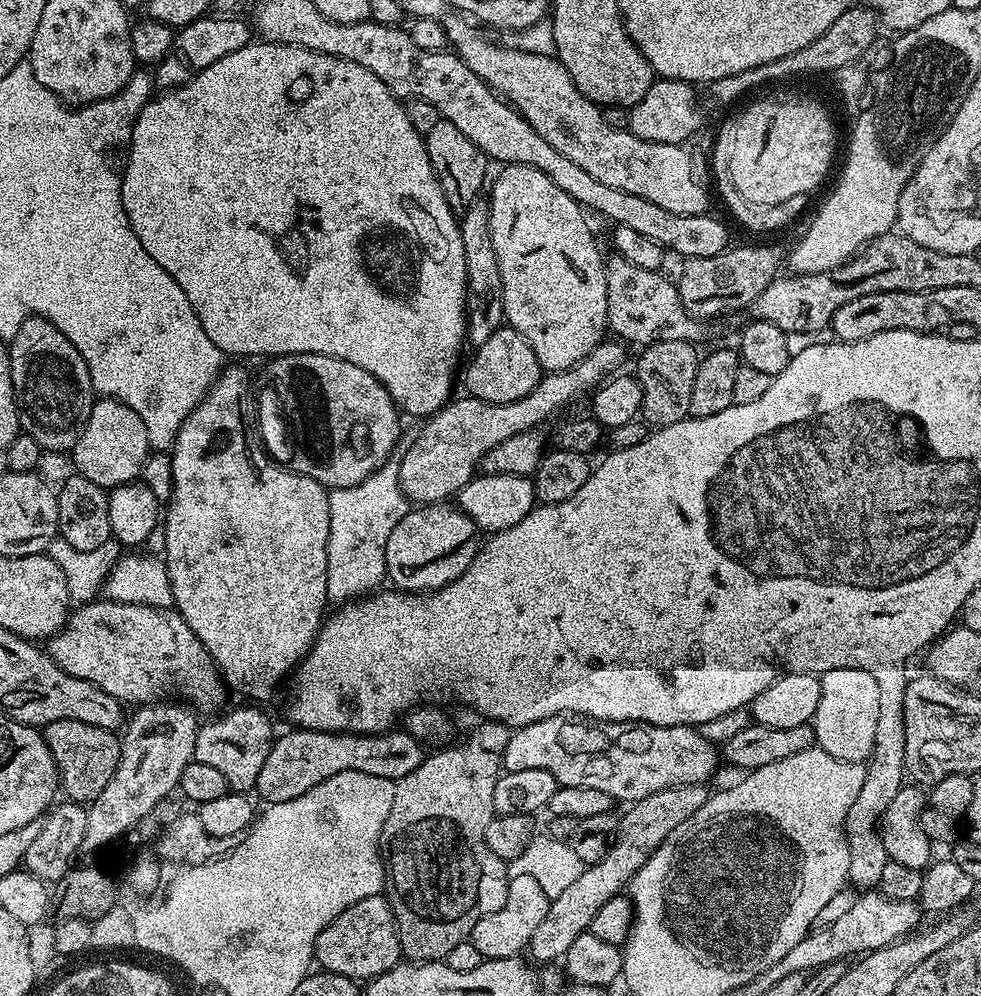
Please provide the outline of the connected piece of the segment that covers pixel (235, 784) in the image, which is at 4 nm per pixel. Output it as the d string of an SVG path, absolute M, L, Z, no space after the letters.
M259 707L232 708L221 711L199 725L194 738L194 759L206 762L206 766L217 768L226 777L229 789L241 794L253 791L258 782L258 773L266 762L266 754L270 754L274 731L268 716L259 712Z

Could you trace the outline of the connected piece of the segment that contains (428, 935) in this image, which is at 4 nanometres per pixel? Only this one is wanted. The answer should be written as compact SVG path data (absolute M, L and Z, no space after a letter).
M485 719L480 723L484 724L478 725L476 732L470 733L461 744L453 742L447 746L437 747L433 751L436 752L433 756L432 753L425 755L423 762L418 767L410 770L410 774L406 774L403 778L396 781L394 803L390 805L390 814L386 814L384 835L382 837L382 852L386 857L386 895L388 903L392 905L392 913L396 919L401 953L412 962L422 960L443 961L450 954L450 950L454 950L454 946L458 946L458 942L471 937L474 926L482 917L494 910L498 910L506 902L510 879L508 864L502 858L498 858L498 854L494 854L494 850L490 850L490 846L486 846L484 831L488 823L492 821L492 817L496 815L494 810L494 786L496 785L496 779L502 775L502 757L504 748L508 744L510 729L501 720Z

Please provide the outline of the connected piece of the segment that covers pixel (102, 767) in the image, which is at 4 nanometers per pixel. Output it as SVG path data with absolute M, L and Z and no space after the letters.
M59 720L43 725L44 741L46 746L50 746L50 754L56 763L56 769L60 775L60 788L69 801L77 804L89 805L92 799L98 794L102 794L106 782L114 778L114 770L118 770L118 760L120 758L120 736L111 728L102 726L90 726L90 722L74 722L73 720Z

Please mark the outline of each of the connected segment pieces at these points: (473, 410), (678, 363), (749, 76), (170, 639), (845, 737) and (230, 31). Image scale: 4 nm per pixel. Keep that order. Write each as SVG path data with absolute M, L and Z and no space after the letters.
M605 339L574 367L541 375L540 384L534 386L526 398L518 398L518 402L495 404L467 394L461 395L461 400L449 399L440 411L427 419L422 434L402 459L401 470L398 471L401 490L410 501L420 506L439 504L455 497L462 486L477 475L484 456L494 450L494 446L502 446L502 442L506 442L506 438L514 438L514 434L537 429L559 408L578 399L583 392L591 393L605 380L617 375L623 369L620 368L624 364L623 347L625 345L615 339Z
M679 340L678 342L654 342L643 349L644 352L636 360L634 375L636 381L642 386L642 406L640 407L642 419L653 429L674 426L674 422L682 422L689 419L690 394L694 391L694 378L698 374L701 353L696 353L697 345L691 340Z
M853 6L845 10L842 18L822 34L822 38L814 38L810 46L802 46L802 50L794 50L794 54L786 54L786 58L778 58L774 62L766 62L766 66L754 66L750 70L742 70L742 74L730 74L726 78L718 78L707 85L709 92L716 100L725 100L732 104L743 92L751 88L760 88L763 84L772 84L775 80L788 80L791 76L816 76L819 72L834 74L840 67L858 58L868 46L878 39L878 17L870 8Z
M96 598L91 603L81 603L76 609L69 615L64 627L46 644L48 655L59 668L66 670L66 674L106 690L106 694L118 698L125 706L143 706L175 698L200 714L216 714L225 707L224 677L213 664L206 646L202 646L194 630L186 626L182 614L175 607L155 608L153 604L127 604Z
M853 668L826 670L820 676L820 685L822 698L818 698L818 710L810 721L816 733L816 744L839 760L851 764L867 761L872 755L874 733L882 727L880 687L874 682L874 674Z
M209 14L200 16L179 29L172 37L172 45L160 63L155 65L154 75L156 87L160 90L180 88L193 80L206 66L214 66L218 58L226 58L226 54L234 54L234 50L242 50L247 44L253 43L254 32L247 19L236 16L217 16Z

